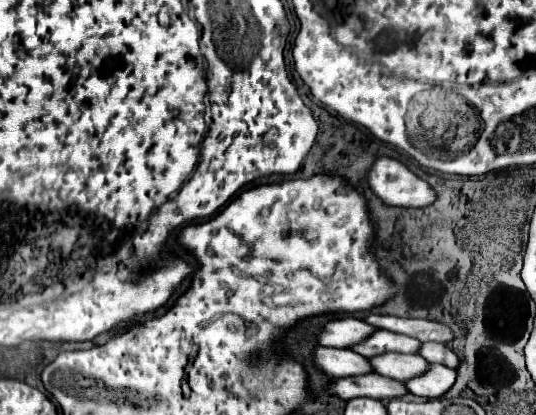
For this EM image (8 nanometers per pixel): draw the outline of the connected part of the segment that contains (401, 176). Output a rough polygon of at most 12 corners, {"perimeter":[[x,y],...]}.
{"perimeter":[[393,158],[369,170],[389,206],[423,208],[435,190]]}

